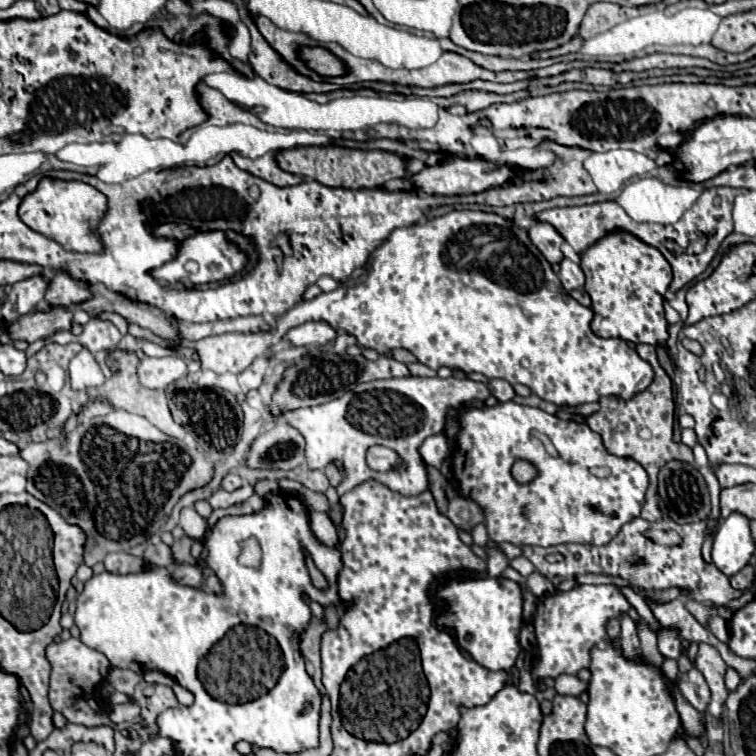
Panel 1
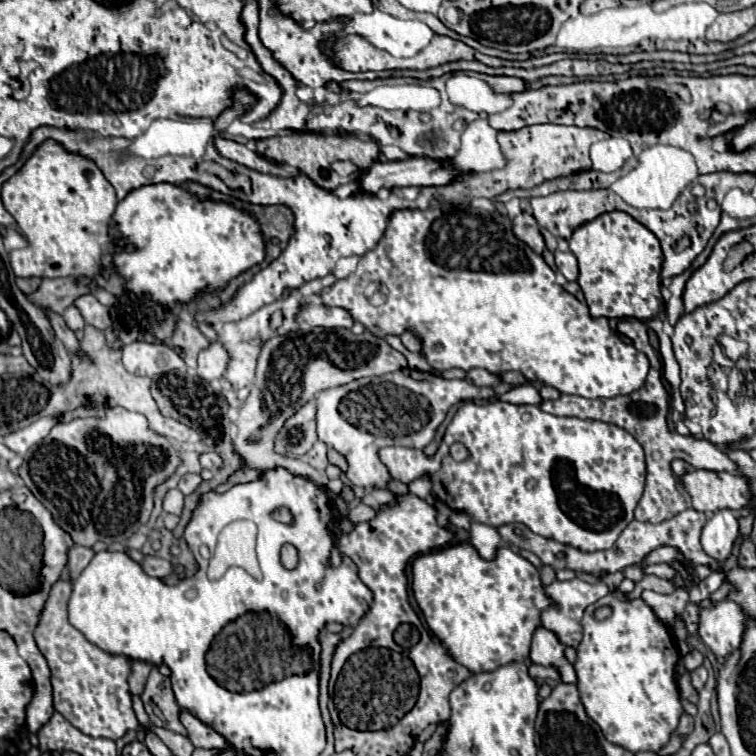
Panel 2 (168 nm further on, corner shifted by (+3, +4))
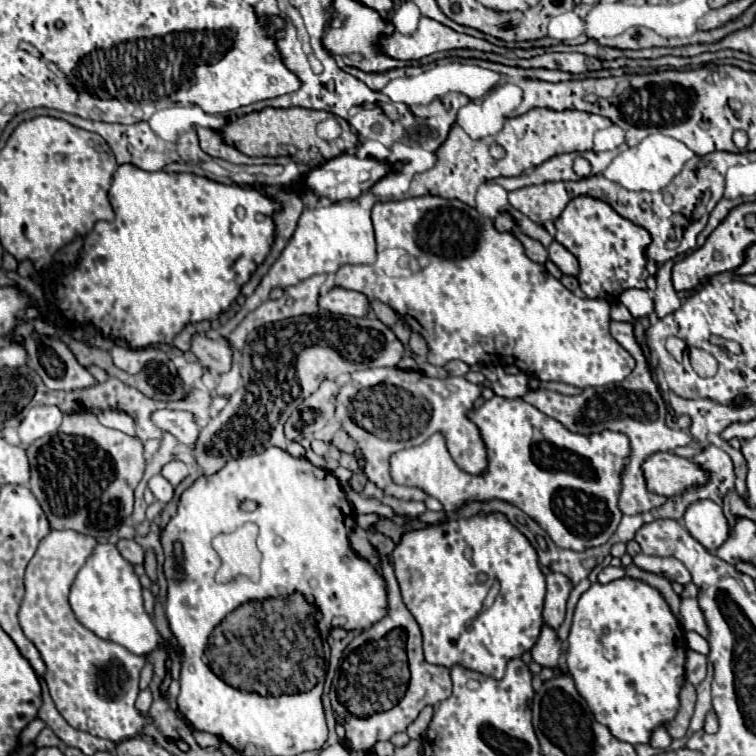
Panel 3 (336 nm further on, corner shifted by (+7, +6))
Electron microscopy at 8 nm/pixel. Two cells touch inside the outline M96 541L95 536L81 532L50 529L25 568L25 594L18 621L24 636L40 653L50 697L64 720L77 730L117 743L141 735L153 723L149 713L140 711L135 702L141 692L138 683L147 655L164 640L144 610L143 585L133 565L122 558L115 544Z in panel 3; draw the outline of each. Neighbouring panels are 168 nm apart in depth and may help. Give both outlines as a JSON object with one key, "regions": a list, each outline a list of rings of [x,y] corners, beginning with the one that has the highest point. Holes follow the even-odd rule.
{"regions":[[[[50,529],[50,533],[38,543],[36,553],[25,568],[23,578],[25,594],[18,609],[18,621],[24,631],[24,636],[40,653],[40,659],[45,664],[43,677],[50,690],[50,697],[64,720],[77,730],[117,743],[126,738],[141,735],[145,727],[153,723],[148,712],[143,713],[135,706],[141,692],[138,687],[140,673],[147,662],[147,656],[139,656],[122,647],[121,644],[99,638],[79,622],[70,607],[69,592],[72,584],[78,571],[99,544],[96,541],[95,536],[83,535],[81,532]]],[[[99,543],[76,575],[69,592],[69,604],[79,622],[96,636],[121,644],[139,656],[147,656],[164,640],[153,618],[144,610],[142,581],[134,572],[133,565],[122,558],[115,544]]]]}

